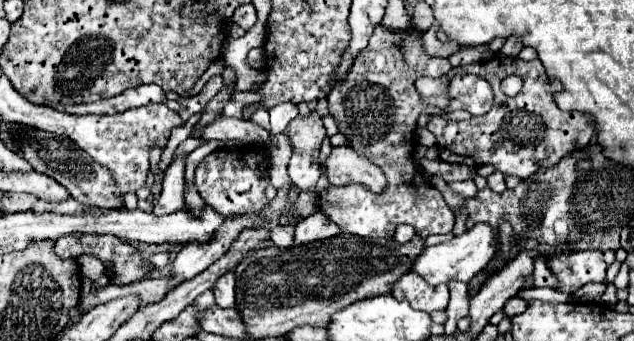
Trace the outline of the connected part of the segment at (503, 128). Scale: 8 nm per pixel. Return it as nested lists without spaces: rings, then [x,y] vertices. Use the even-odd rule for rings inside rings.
[[[494,57],[484,63],[462,67],[466,73],[476,73],[484,77],[494,91],[494,105],[484,117],[470,117],[460,123],[446,123],[440,115],[430,115],[426,129],[436,137],[436,149],[442,161],[462,163],[468,167],[494,165],[504,175],[516,175],[520,179],[530,177],[540,167],[554,167],[562,157],[586,147],[594,135],[594,119],[586,113],[560,111],[554,103],[556,91],[562,89],[560,83],[548,79],[542,61],[522,61],[518,57]],[[518,75],[524,87],[518,95],[506,97],[500,89],[500,81]]]

